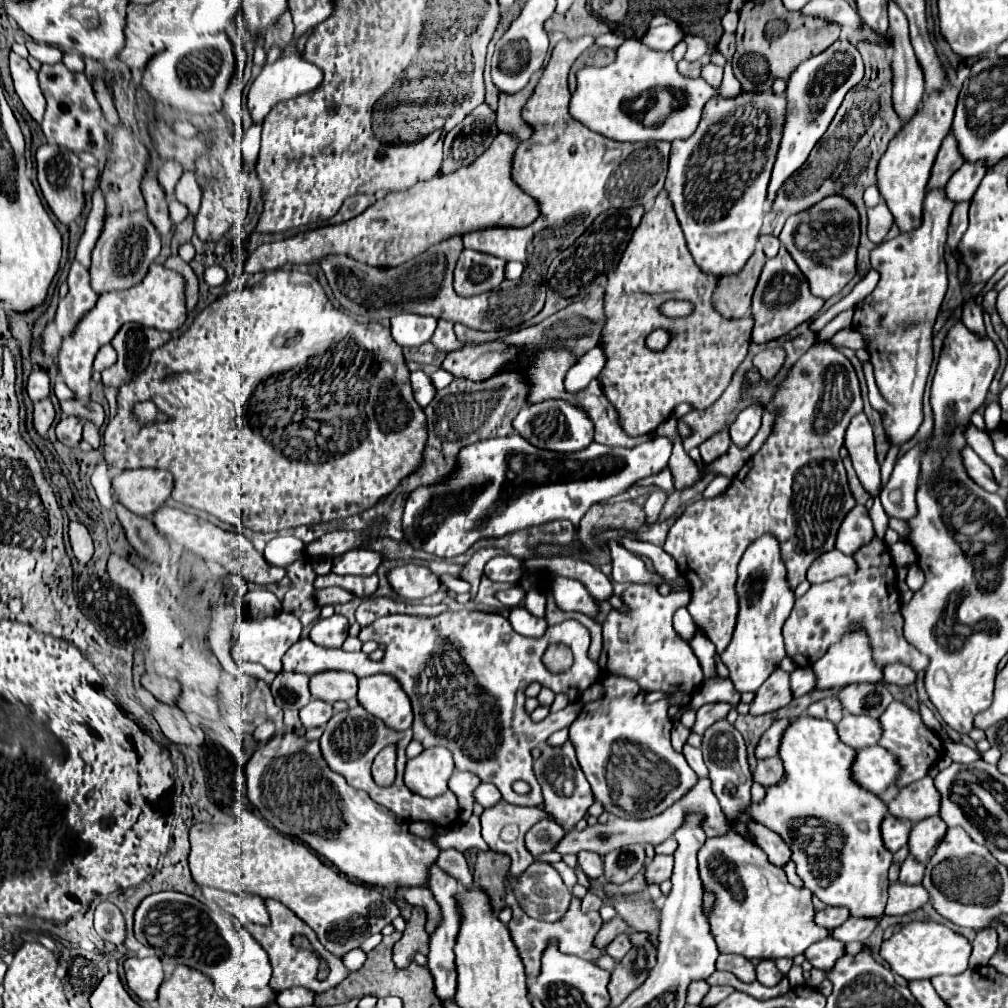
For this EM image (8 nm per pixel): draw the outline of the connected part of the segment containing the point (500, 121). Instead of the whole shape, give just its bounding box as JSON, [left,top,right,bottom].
[496,69,543,140]

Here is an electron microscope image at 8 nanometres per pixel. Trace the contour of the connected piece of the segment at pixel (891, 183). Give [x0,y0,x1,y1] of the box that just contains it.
[876,84,958,232]

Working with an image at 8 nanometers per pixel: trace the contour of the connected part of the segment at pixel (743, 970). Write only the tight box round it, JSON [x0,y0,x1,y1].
[716,954,756,982]

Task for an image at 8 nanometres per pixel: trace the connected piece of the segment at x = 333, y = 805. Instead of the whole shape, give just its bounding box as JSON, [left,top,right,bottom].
[246,734,438,888]

